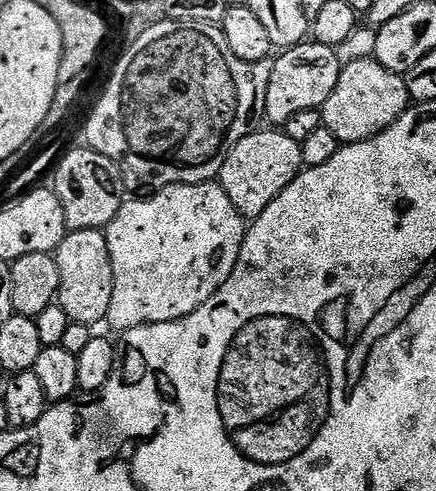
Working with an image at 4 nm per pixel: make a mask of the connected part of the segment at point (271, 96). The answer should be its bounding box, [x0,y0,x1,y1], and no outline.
[265,42,343,126]

